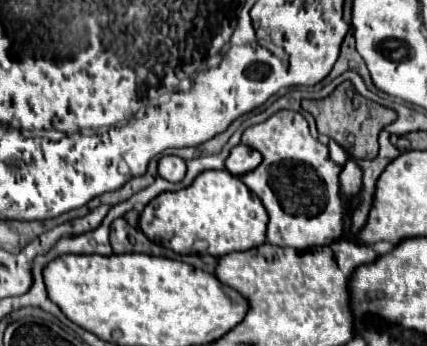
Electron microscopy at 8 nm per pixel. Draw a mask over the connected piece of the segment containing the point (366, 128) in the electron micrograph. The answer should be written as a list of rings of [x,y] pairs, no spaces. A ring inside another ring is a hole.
[[[349,81],[341,83],[329,97],[325,97],[321,101],[303,101],[301,105],[303,105],[305,111],[309,111],[315,117],[319,133],[337,141],[357,161],[377,157],[377,151],[379,151],[377,137],[379,137],[381,129],[387,123],[397,119],[397,113],[393,109],[387,109],[387,107],[375,103],[375,101],[365,99],[363,95],[359,95],[355,91],[355,87]]]

